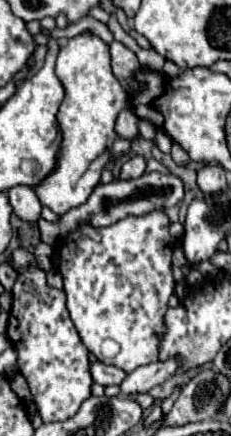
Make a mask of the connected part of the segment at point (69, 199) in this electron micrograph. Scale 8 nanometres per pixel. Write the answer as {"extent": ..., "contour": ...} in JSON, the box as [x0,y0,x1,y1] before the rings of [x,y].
{"extent":[34,34,130,214],"contour":[[[82,34],[62,44],[56,58],[56,76],[66,90],[60,112],[56,114],[62,130],[62,144],[56,168],[34,190],[42,206],[56,214],[66,214],[82,206],[100,184],[100,174],[110,162],[110,148],[116,140],[114,122],[118,112],[130,106],[130,94],[124,92],[110,70],[108,44],[92,34]]]}

